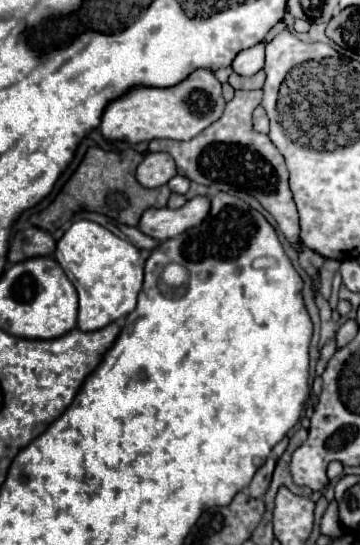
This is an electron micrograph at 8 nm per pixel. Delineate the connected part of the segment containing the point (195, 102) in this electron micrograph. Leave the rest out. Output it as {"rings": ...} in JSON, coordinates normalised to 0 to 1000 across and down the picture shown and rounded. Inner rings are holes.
{"rings":[[[542,127],[525,141],[481,160],[364,160],[347,174],[314,182],[281,215],[281,244],[308,259],[419,259],[419,255],[492,255],[525,259],[569,233],[614,215],[625,182],[614,174],[614,152],[581,127]]]}

